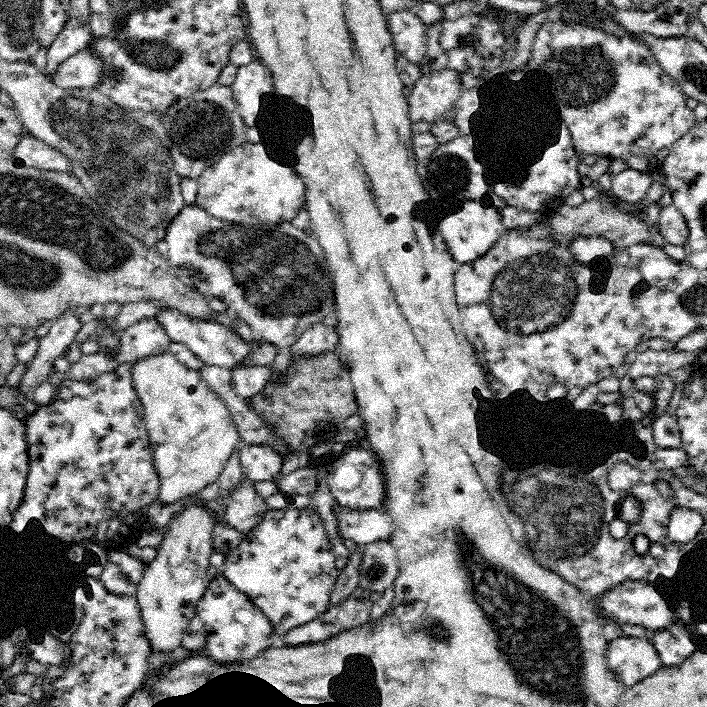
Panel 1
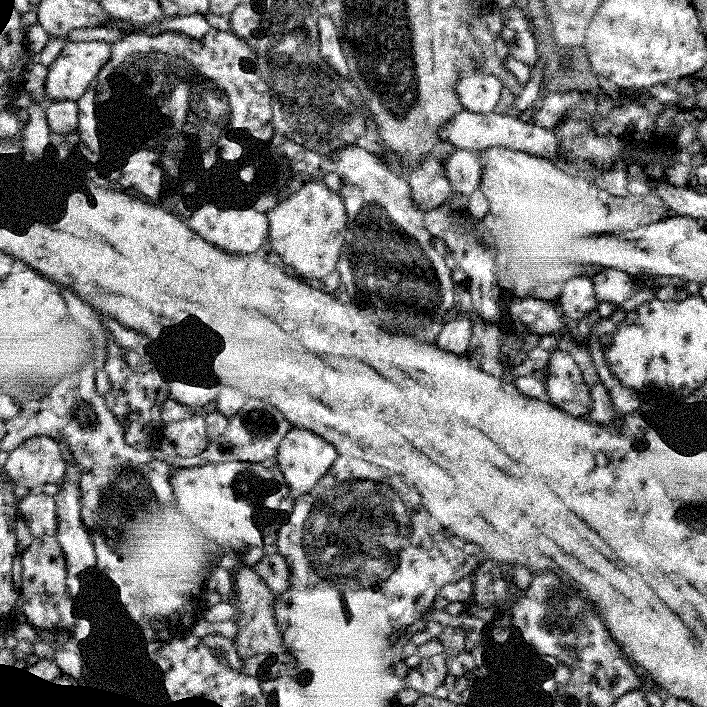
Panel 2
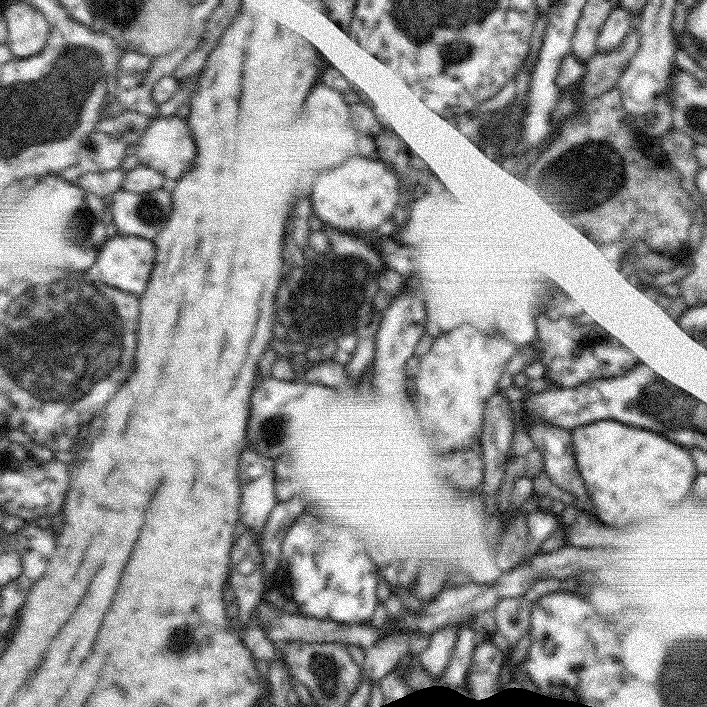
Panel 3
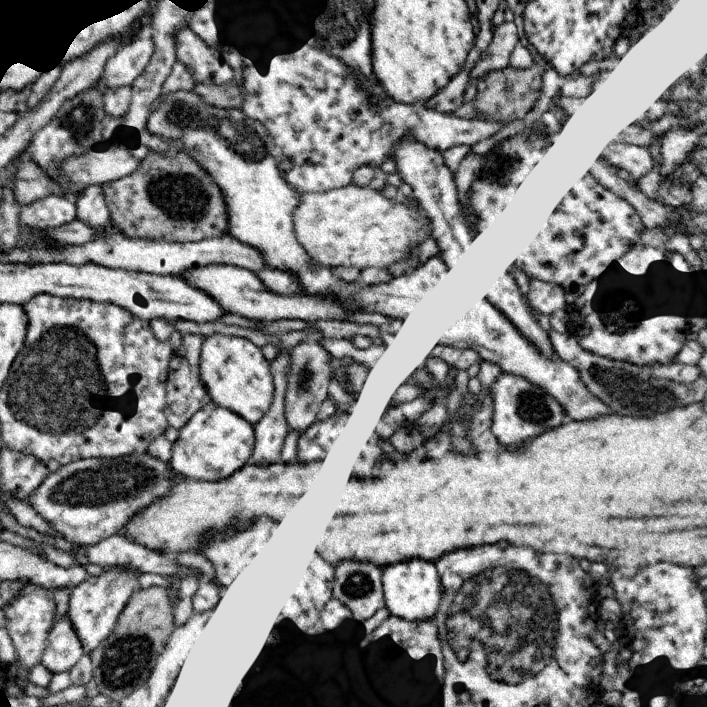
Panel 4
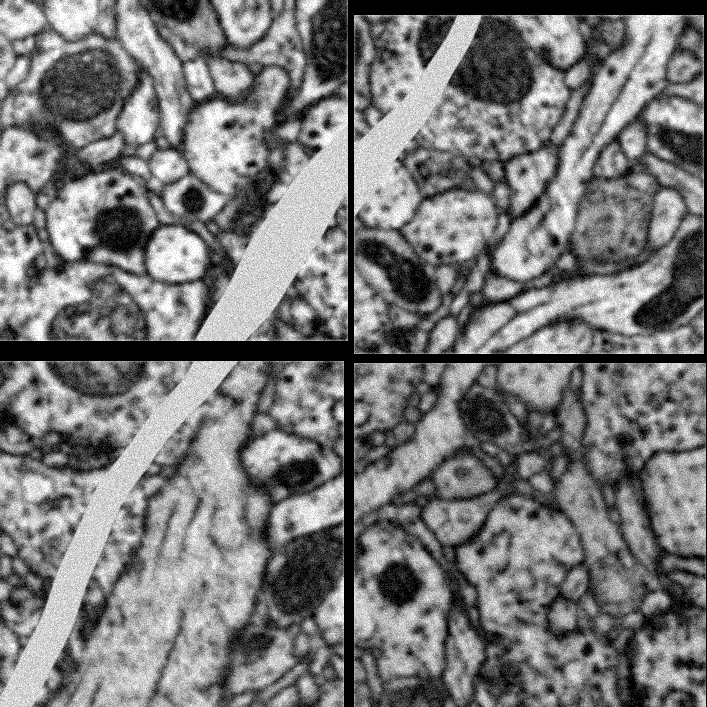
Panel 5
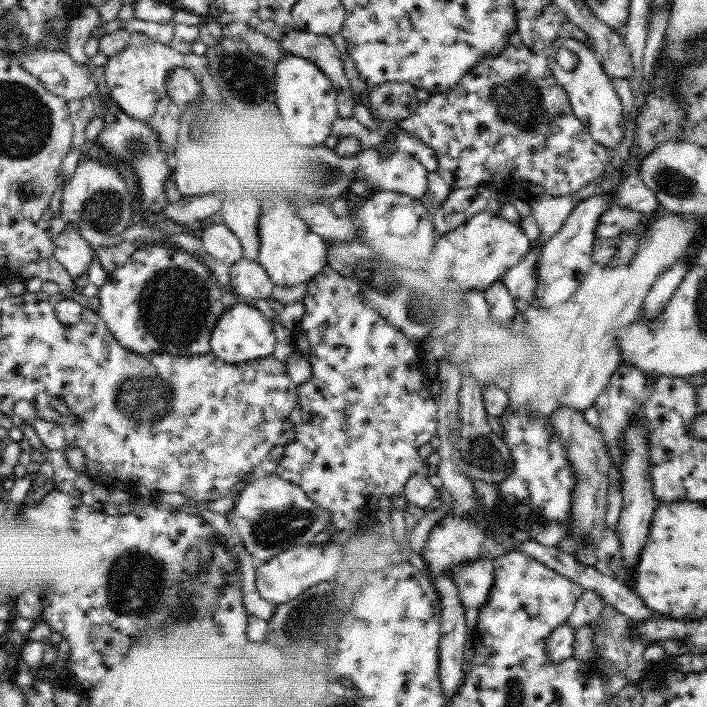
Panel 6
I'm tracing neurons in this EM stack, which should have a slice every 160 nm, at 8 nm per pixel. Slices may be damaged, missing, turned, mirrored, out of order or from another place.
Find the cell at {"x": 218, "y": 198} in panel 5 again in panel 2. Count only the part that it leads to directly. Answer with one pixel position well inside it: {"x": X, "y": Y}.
{"x": 254, "y": 434}

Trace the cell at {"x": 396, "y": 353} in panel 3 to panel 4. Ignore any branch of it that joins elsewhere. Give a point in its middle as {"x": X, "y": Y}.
{"x": 242, "y": 291}

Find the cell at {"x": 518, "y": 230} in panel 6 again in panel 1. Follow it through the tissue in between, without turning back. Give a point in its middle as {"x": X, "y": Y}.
{"x": 253, "y": 184}

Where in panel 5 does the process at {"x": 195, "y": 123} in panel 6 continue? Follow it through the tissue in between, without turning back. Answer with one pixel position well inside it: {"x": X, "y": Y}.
{"x": 139, "y": 122}

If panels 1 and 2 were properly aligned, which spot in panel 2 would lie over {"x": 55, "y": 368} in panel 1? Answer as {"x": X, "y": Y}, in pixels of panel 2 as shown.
{"x": 535, "y": 83}

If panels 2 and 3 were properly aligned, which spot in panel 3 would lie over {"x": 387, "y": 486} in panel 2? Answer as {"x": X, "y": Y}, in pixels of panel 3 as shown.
{"x": 117, "y": 354}

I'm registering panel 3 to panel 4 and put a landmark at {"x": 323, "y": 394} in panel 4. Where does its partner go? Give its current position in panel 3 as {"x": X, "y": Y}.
{"x": 321, "y": 261}

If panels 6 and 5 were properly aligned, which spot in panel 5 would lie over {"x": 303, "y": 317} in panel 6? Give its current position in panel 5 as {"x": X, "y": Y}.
{"x": 244, "y": 234}

